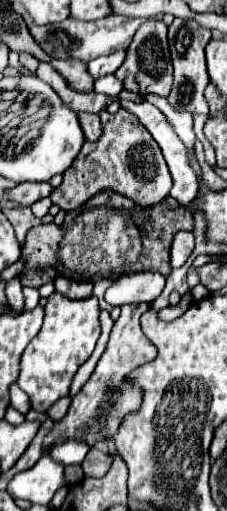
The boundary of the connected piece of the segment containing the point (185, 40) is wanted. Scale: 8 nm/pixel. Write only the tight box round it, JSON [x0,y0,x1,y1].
[167,18,211,114]

